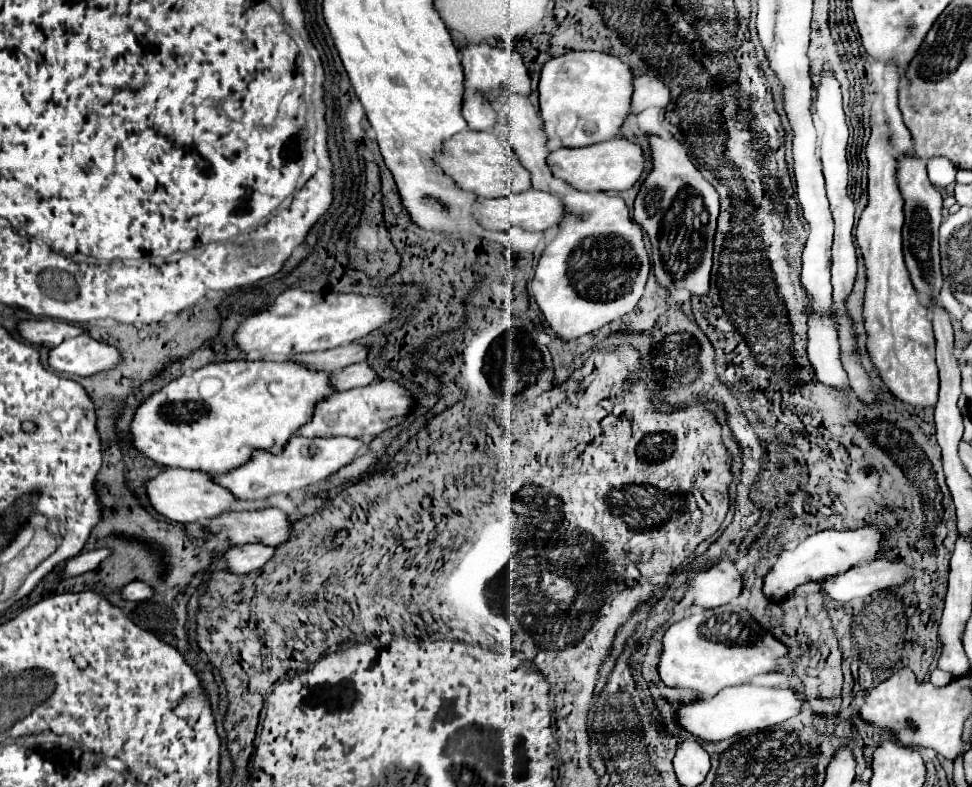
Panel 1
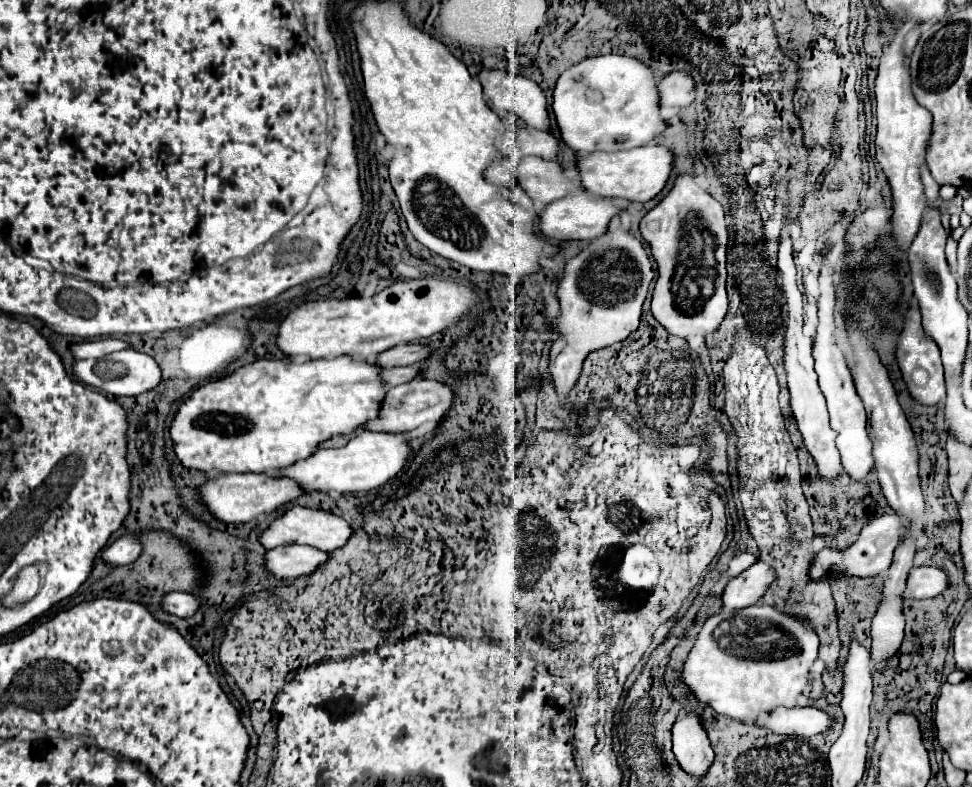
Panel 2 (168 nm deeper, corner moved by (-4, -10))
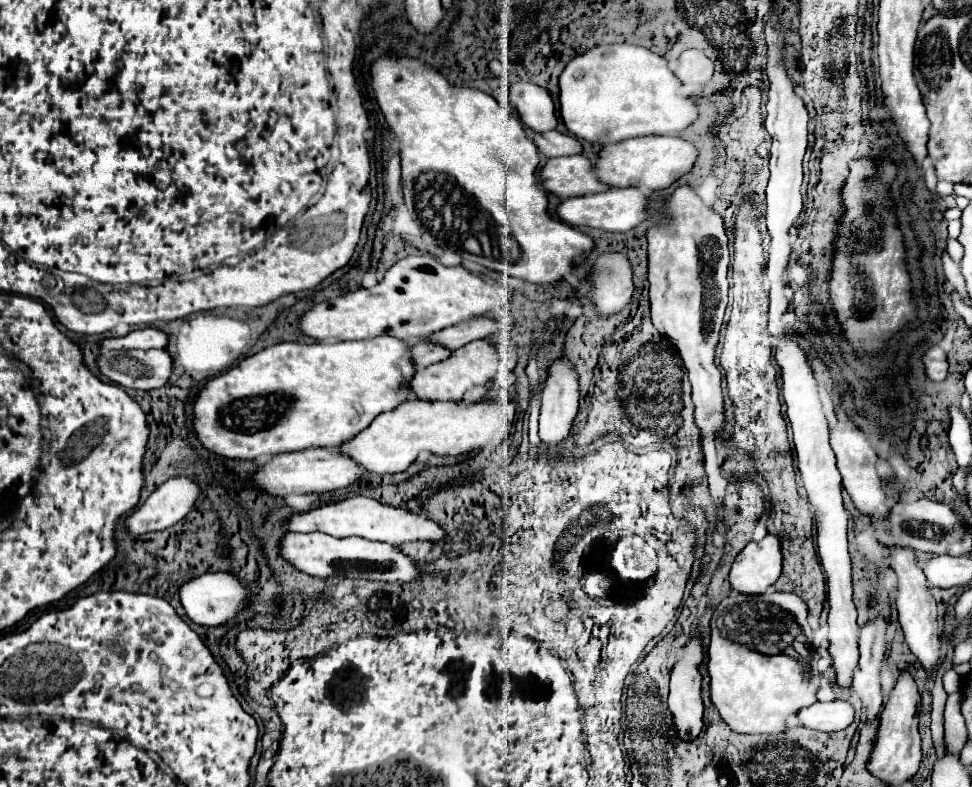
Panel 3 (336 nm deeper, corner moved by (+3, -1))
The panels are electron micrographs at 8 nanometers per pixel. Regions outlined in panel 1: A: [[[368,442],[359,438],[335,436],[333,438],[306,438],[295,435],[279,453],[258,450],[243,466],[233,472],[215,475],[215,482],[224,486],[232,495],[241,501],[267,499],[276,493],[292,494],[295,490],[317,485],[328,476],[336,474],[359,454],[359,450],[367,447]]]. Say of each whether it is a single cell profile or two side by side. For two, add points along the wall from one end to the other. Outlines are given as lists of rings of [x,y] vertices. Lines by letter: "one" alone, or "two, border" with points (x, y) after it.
A: one

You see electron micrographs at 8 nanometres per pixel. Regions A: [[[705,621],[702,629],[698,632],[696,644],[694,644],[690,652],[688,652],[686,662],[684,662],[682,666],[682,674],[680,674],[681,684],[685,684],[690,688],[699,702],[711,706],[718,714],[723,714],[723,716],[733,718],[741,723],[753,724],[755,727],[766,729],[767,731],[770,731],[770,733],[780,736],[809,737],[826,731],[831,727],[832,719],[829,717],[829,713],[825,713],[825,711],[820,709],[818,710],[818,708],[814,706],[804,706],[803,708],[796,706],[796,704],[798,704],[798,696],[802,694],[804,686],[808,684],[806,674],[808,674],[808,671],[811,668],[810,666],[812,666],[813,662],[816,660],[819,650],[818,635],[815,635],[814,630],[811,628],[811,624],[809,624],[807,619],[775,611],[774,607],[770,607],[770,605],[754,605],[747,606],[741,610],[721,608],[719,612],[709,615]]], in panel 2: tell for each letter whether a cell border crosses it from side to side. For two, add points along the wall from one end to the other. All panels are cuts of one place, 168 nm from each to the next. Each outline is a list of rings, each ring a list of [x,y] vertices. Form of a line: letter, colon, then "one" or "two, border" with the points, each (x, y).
A: two, border (795, 706), (779, 705), (773, 707), (759, 716), (753, 723)

